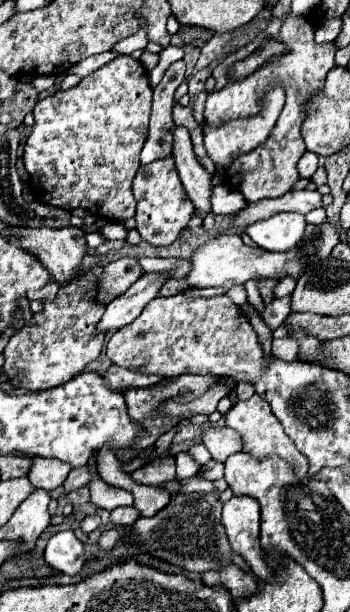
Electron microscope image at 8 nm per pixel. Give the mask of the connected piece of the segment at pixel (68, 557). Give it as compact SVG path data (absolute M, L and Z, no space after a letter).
M70 529L60 531L48 541L44 559L52 569L56 569L60 573L78 575L86 563L84 545Z

